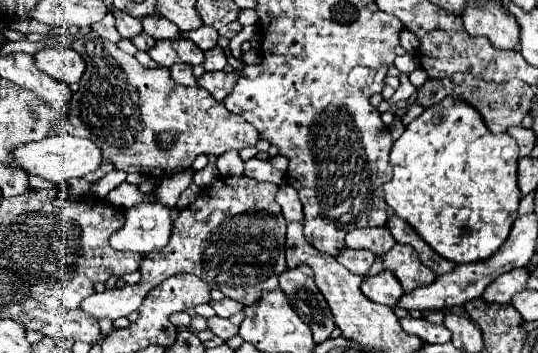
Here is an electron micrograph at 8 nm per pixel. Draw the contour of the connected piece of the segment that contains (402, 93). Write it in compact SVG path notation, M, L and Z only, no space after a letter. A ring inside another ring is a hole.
M400 74L400 88L398 88L396 94L388 100L388 104L396 104L396 102L402 102L402 100L408 100L412 94L416 94L416 88L410 84L408 74Z

